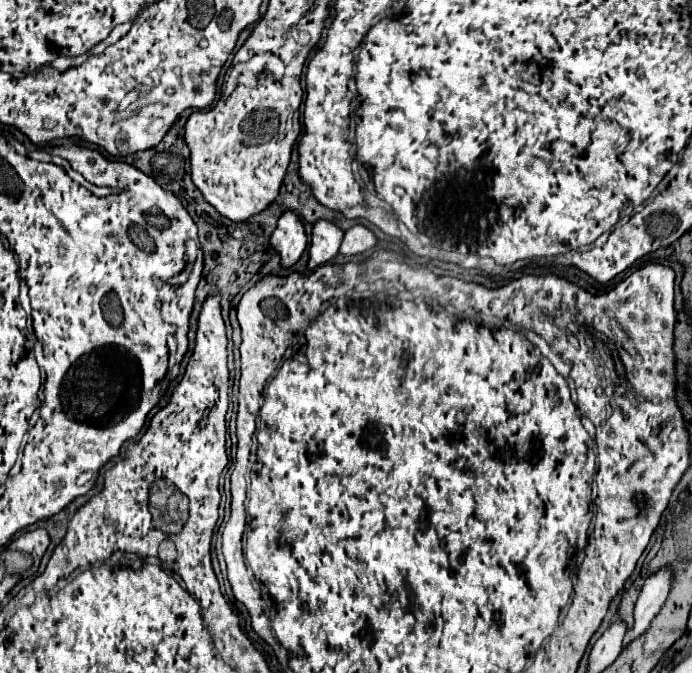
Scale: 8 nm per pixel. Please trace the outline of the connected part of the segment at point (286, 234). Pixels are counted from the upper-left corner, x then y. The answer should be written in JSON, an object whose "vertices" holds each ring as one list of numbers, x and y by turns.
{"vertices":[[286,211,270,237,270,247,280,255,280,265,292,267,304,253,306,245,306,233,300,219,292,211]]}

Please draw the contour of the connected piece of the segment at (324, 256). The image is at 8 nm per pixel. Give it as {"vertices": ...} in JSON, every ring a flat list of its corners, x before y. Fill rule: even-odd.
{"vertices":[[318,221,312,229,312,241,308,249,308,269,316,269,324,263,328,263,340,249,344,231,338,229,334,223]]}

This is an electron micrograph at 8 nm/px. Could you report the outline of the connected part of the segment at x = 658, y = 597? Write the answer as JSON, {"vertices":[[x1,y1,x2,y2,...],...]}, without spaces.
{"vertices":[[666,567,650,577,646,577,642,593,634,607,634,627,626,631,624,647,628,647,628,643,632,643,640,635,644,635,644,631,648,631,650,621,656,617,656,613,660,611,660,607,664,605,664,601,668,597,668,589,672,587,672,575,674,575,674,571,670,567]]}

